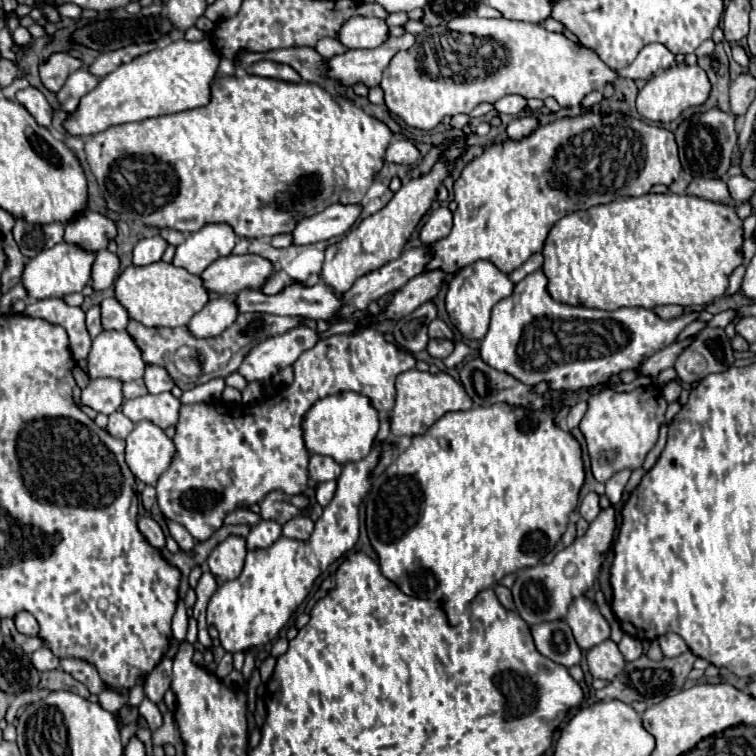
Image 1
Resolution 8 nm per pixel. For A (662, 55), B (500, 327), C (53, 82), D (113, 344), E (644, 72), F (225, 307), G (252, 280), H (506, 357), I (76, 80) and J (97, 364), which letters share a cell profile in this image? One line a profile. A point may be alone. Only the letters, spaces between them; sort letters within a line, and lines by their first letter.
A E
B H
C
D J
F
G
I

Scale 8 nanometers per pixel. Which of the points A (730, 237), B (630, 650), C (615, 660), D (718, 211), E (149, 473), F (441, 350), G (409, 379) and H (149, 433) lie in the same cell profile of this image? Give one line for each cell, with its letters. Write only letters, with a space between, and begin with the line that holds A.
A D
B
C
E H
F
G

